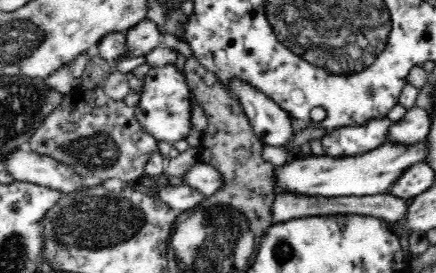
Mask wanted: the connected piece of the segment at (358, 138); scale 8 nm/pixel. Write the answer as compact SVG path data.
M387 117L373 118L361 125L335 128L320 140L326 156L353 157L368 153L388 141L392 121Z

